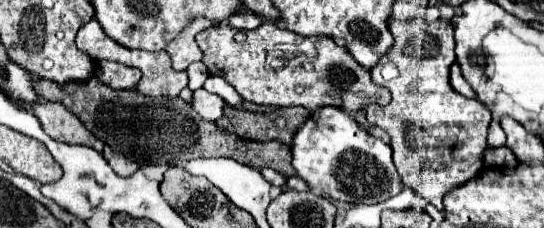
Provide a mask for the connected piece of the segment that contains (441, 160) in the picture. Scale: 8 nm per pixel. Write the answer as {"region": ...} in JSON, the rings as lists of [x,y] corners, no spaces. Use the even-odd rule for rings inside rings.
{"region":[[[439,19],[415,29],[391,29],[391,33],[395,43],[387,53],[387,59],[395,63],[399,75],[391,81],[385,81],[381,77],[381,69],[379,69],[381,65],[375,65],[371,69],[371,79],[373,83],[387,87],[393,99],[387,107],[379,107],[377,111],[369,111],[367,107],[365,109],[367,121],[371,119],[373,121],[371,125],[385,129],[387,135],[391,137],[393,161],[403,183],[409,185],[427,203],[443,211],[445,193],[475,177],[483,167],[483,149],[487,149],[487,129],[491,123],[491,111],[483,103],[459,95],[449,83],[449,69],[455,63],[455,41],[453,41],[453,29],[449,21]]]}

